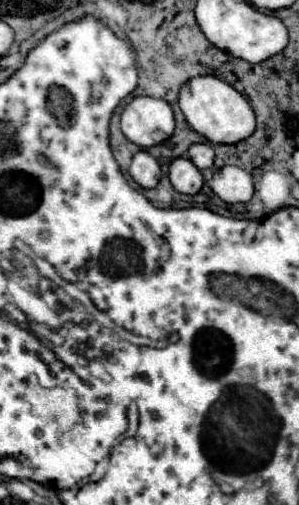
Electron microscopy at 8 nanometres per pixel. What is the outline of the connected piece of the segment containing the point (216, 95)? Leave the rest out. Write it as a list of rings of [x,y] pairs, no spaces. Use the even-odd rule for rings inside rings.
[[[200,75],[190,81],[186,81],[180,87],[178,95],[178,105],[188,121],[188,125],[204,135],[210,143],[238,143],[254,133],[256,121],[254,121],[254,111],[248,105],[246,97],[234,91],[228,83],[214,75]]]

